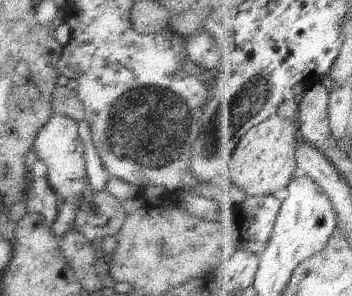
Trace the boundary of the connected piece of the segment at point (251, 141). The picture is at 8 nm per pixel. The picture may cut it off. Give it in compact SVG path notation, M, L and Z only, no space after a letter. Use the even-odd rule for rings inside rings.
M276 114L266 122L255 126L236 148L230 163L232 195L255 197L272 195L279 190L289 188L292 180L299 174L299 158L296 156L300 125L297 118L291 120L282 114Z

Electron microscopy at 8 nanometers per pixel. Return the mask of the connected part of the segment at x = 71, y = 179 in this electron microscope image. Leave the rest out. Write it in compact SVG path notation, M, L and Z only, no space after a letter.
M53 114L46 126L38 132L33 142L33 150L37 158L47 166L47 181L52 190L63 202L76 200L88 188L89 180L86 172L86 158L84 158L85 144L79 134L79 123L69 116Z

